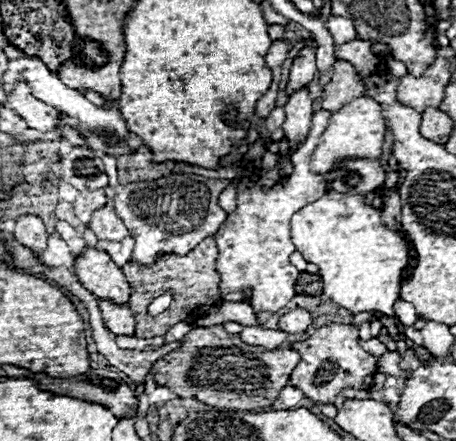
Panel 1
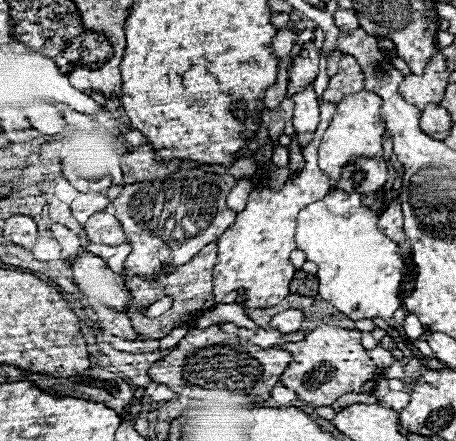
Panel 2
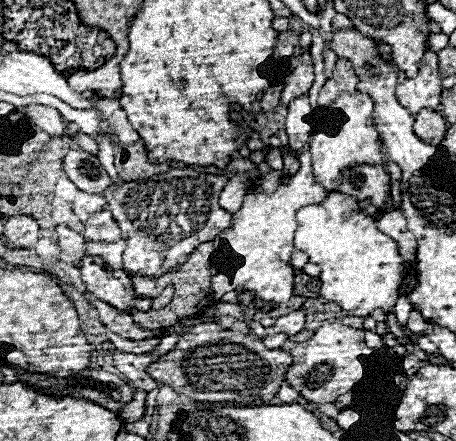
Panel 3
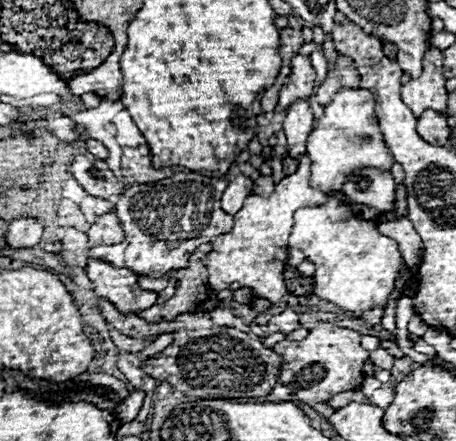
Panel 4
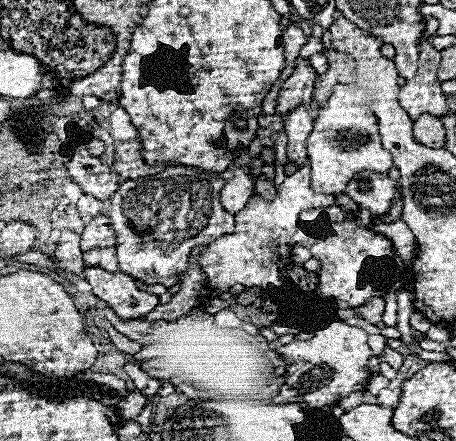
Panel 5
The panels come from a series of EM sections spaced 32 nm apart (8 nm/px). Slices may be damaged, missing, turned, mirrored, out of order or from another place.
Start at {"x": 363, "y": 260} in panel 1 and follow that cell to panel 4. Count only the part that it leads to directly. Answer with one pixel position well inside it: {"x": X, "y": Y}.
{"x": 357, "y": 265}

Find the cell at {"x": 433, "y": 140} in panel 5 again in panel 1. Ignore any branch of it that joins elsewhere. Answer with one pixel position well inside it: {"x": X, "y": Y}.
{"x": 436, "y": 127}

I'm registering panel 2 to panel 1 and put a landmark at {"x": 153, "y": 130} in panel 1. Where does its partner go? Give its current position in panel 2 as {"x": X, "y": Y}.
{"x": 157, "y": 126}

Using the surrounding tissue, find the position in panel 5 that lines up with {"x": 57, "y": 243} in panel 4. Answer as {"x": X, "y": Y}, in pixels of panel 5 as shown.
{"x": 53, "y": 245}

